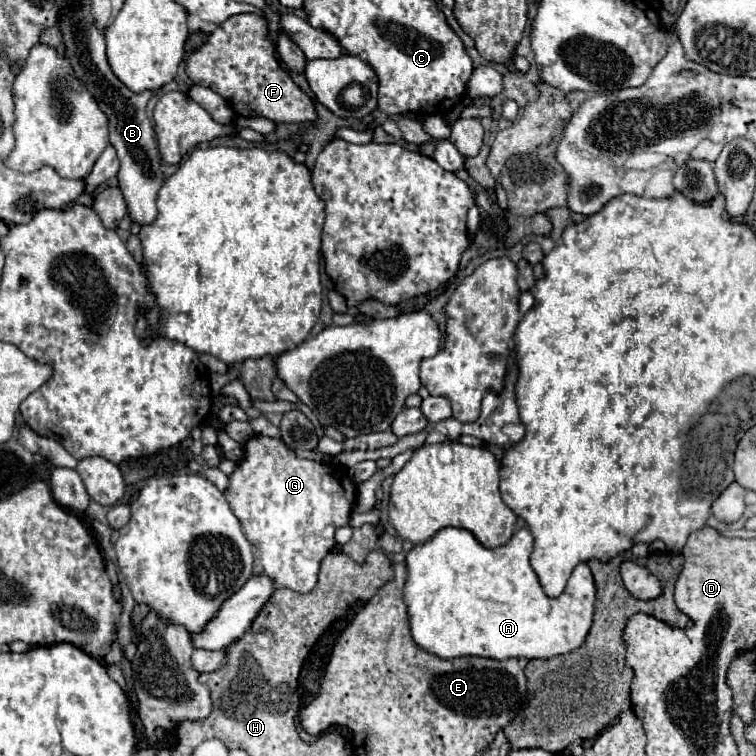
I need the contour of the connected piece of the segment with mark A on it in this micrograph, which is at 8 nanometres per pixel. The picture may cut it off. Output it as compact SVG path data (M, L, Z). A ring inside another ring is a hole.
M455 526L441 528L427 542L413 546L405 556L407 580L403 588L403 600L407 604L413 642L429 654L441 658L483 656L493 660L553 658L579 648L585 642L585 636L593 622L593 574L589 572L587 564L579 564L573 570L563 594L559 598L549 598L545 596L537 574L529 564L531 552L533 536L527 528L517 530L507 544L497 548L483 546L473 532Z

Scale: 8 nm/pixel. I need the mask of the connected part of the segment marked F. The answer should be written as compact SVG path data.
M237 14L217 26L207 42L187 58L187 76L193 84L217 92L237 116L263 116L273 122L313 122L317 110L275 58L269 26L261 14Z

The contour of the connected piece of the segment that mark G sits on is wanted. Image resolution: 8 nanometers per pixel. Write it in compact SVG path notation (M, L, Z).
M259 434L245 444L243 460L229 474L225 498L239 518L247 540L253 544L253 574L269 576L277 588L287 586L295 592L311 592L317 584L321 560L335 548L335 530L349 522L355 504L355 482L345 472L341 476L321 462L299 458L283 440Z

